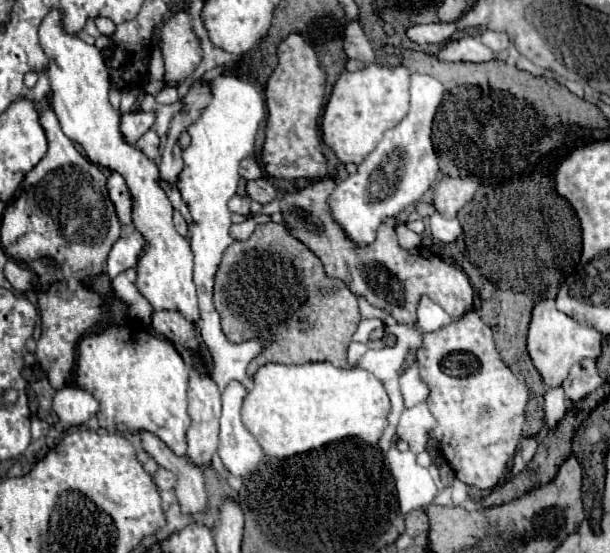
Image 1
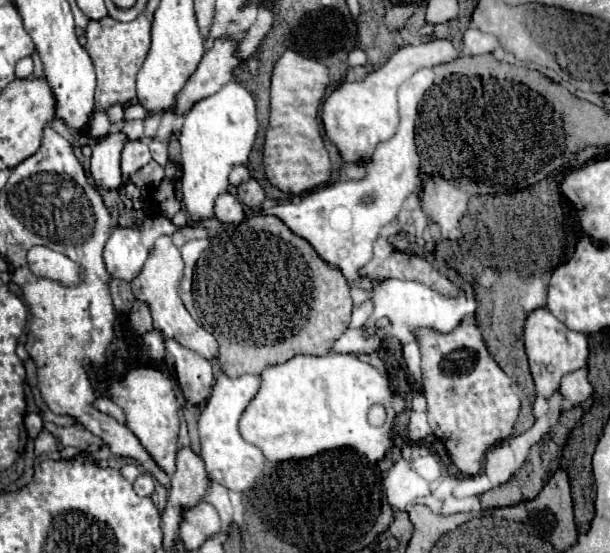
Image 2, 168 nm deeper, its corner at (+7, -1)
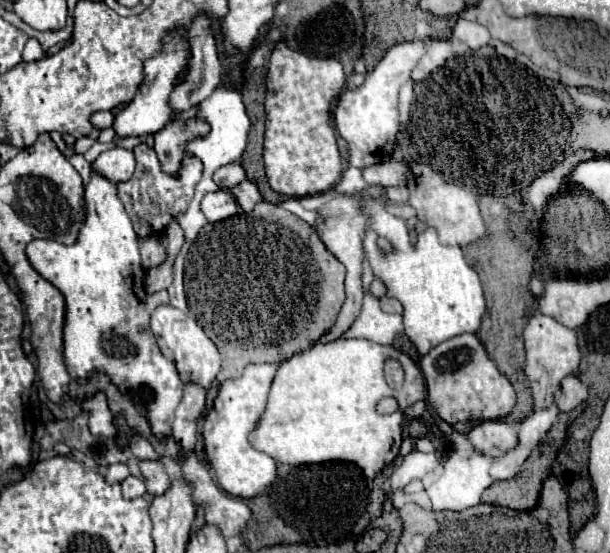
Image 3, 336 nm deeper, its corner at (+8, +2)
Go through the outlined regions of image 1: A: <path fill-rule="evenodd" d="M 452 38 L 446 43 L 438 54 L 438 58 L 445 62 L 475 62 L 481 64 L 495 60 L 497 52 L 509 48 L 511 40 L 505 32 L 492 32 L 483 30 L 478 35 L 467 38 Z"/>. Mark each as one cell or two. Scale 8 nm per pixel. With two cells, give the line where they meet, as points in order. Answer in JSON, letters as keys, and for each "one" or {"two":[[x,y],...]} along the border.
{"A":{"two":[[478,35],[479,39],[495,53]]}}

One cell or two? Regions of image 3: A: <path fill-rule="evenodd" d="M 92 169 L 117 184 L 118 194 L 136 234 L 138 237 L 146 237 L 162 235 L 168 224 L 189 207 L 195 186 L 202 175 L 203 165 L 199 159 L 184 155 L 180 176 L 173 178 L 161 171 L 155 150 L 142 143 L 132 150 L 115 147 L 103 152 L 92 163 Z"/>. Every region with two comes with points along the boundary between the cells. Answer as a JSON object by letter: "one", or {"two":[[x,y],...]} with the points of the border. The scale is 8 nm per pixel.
{"A":{"two":[[134,149],[133,152],[137,162],[133,174],[126,181],[117,184]]}}

